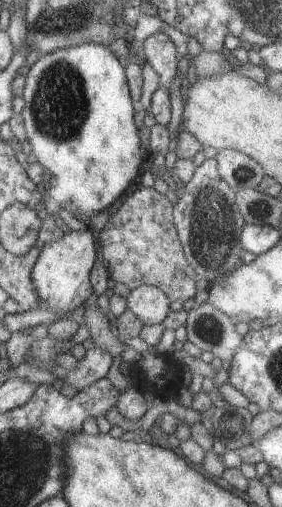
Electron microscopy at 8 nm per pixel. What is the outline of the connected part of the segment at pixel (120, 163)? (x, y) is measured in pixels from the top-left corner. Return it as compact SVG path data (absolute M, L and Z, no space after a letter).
M88 42L79 46L69 48L60 48L47 54L41 54L38 60L29 68L23 69L25 75L25 84L22 94L24 105L20 115L23 119L23 127L25 129L25 140L30 145L31 154L36 158L37 163L46 171L49 176L55 178L56 188L55 197L61 202L69 201L74 207L78 208L80 213L85 213L91 217L96 213L101 212L111 205L124 190L138 175L141 175L147 166L147 152L140 147L140 142L137 135L137 128L132 120L132 115L136 110L134 103L131 101L127 81L125 78L124 68L120 62L114 57L111 51L108 51L103 45L93 44Z

